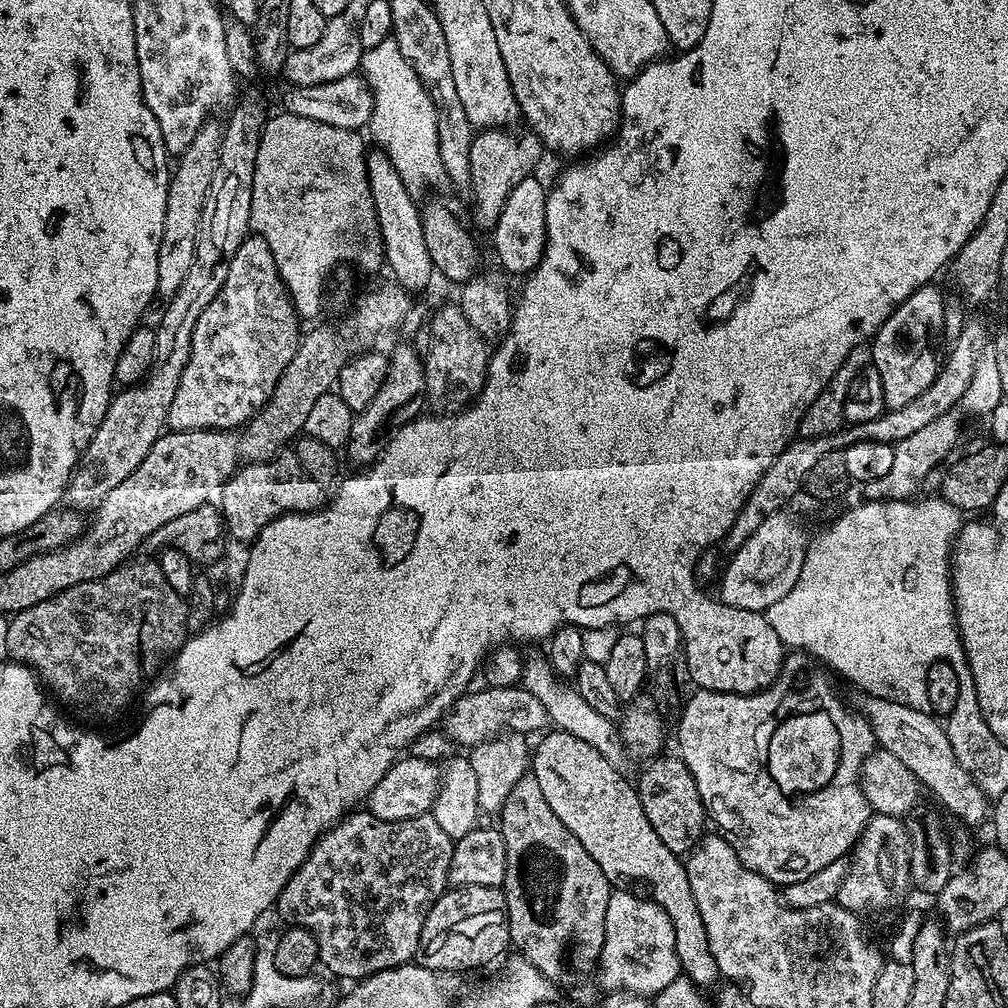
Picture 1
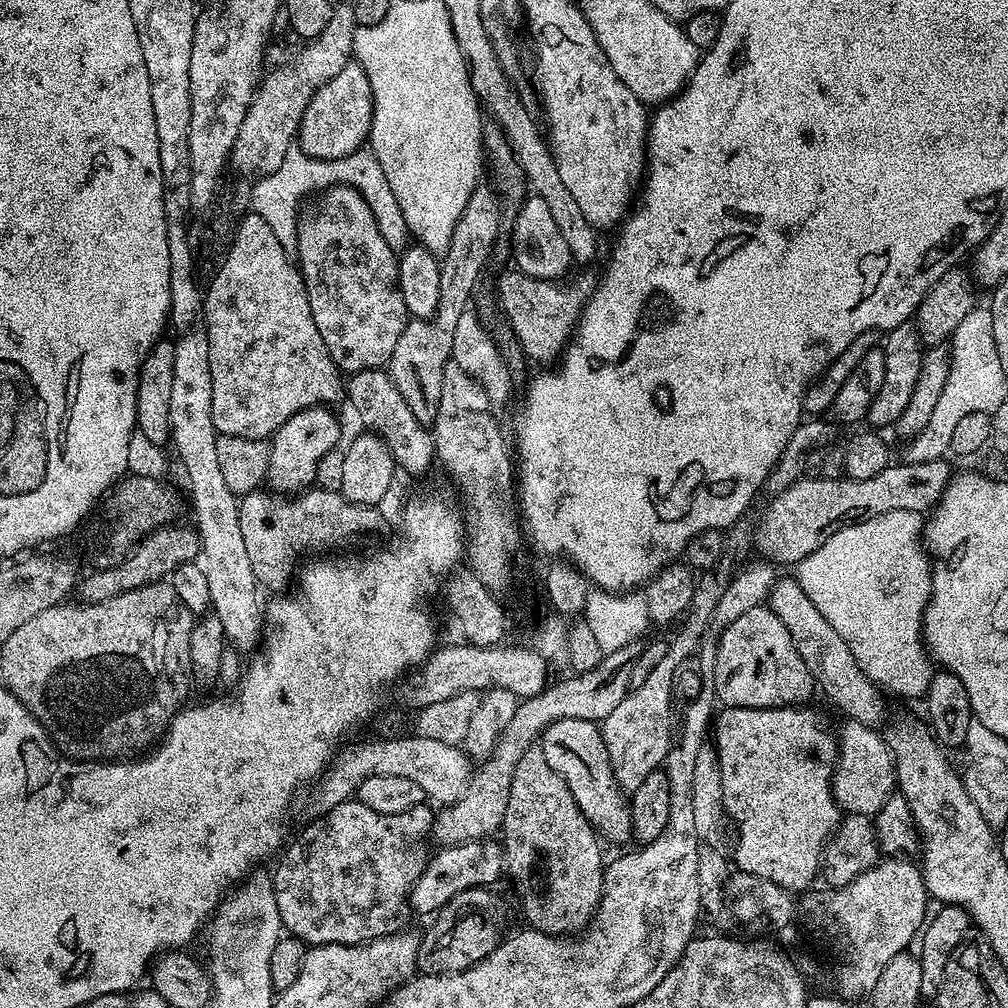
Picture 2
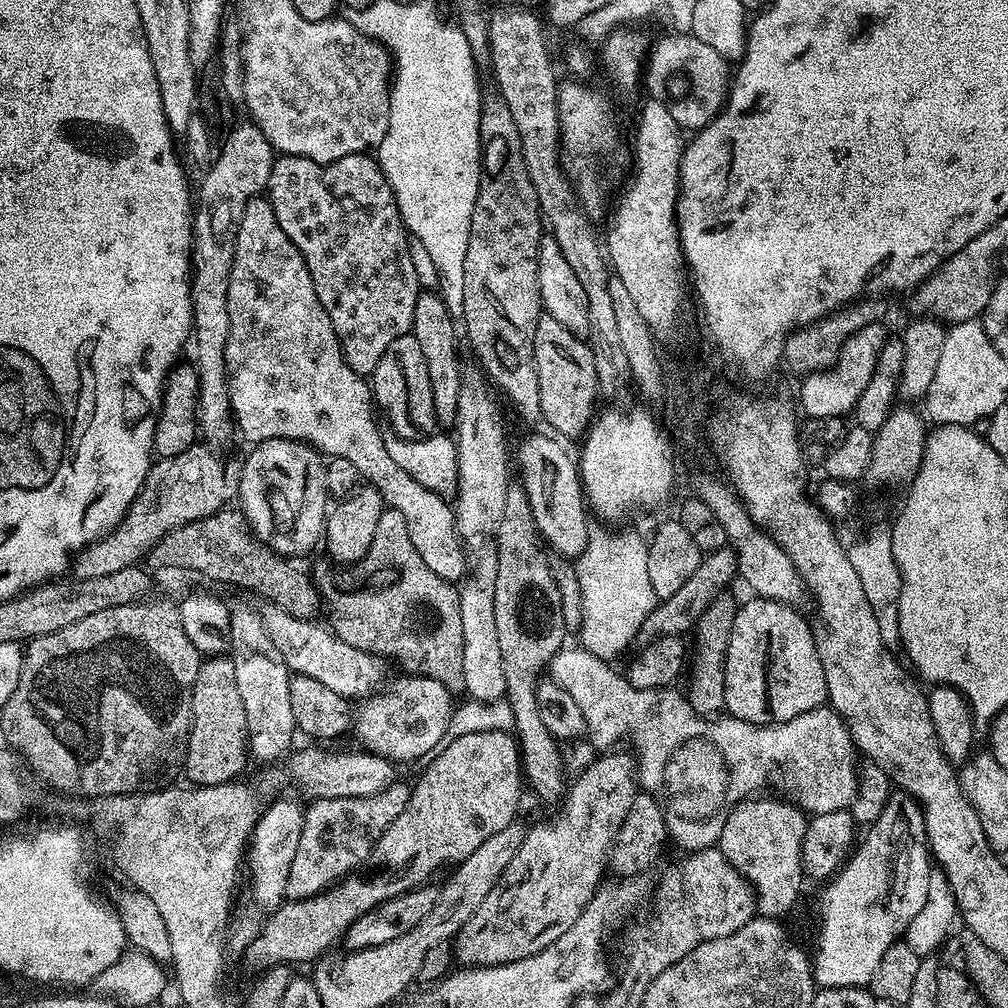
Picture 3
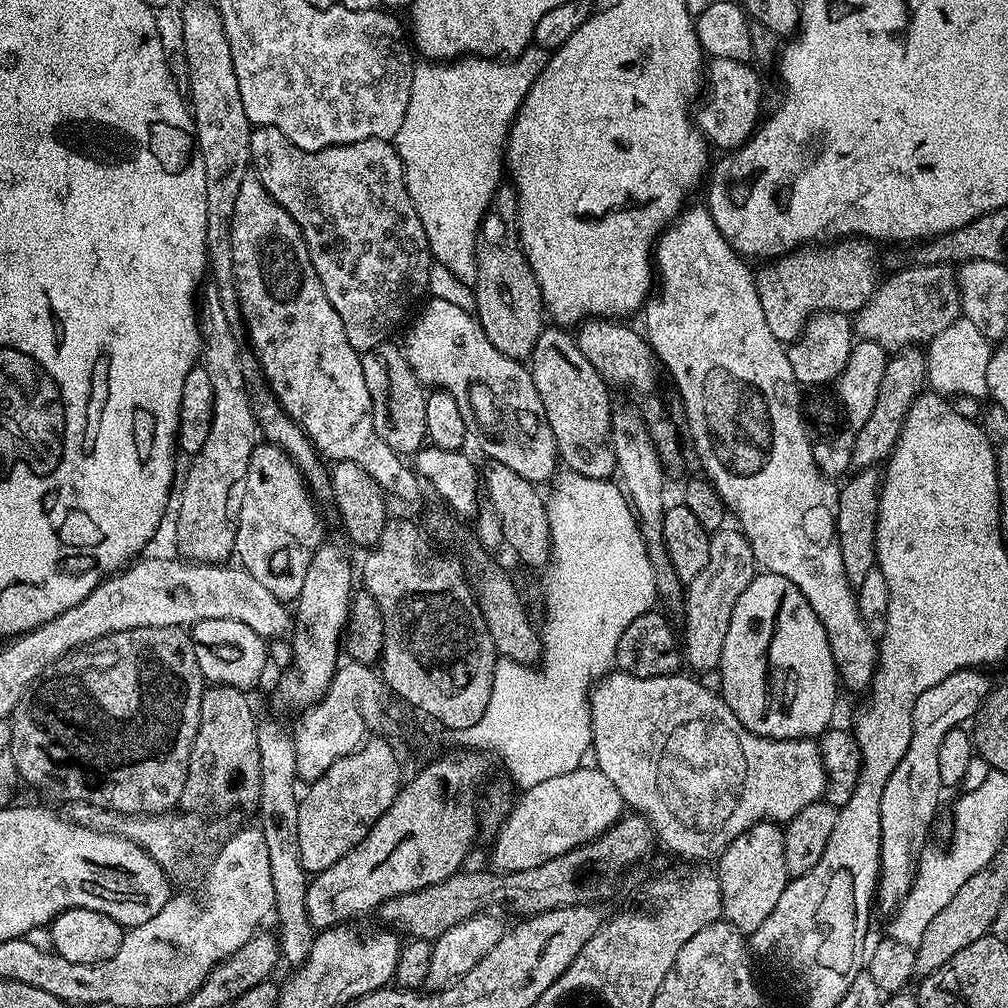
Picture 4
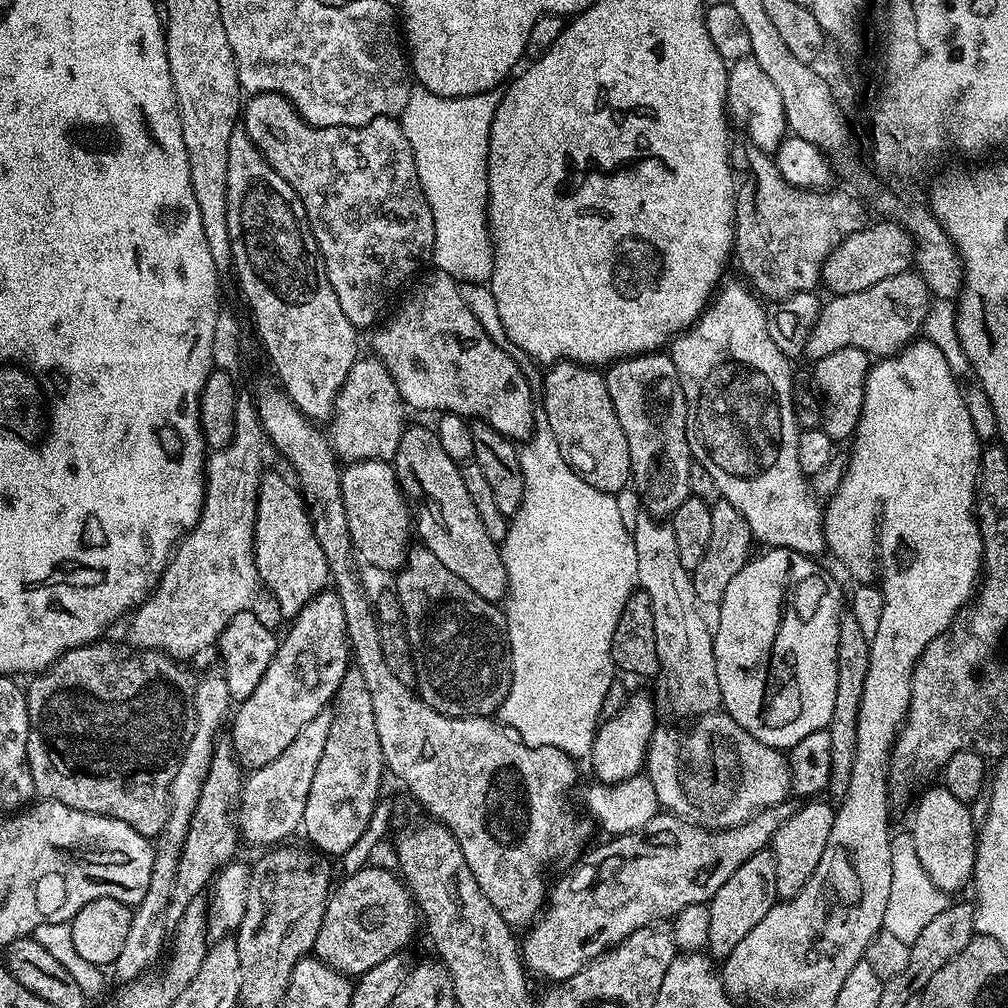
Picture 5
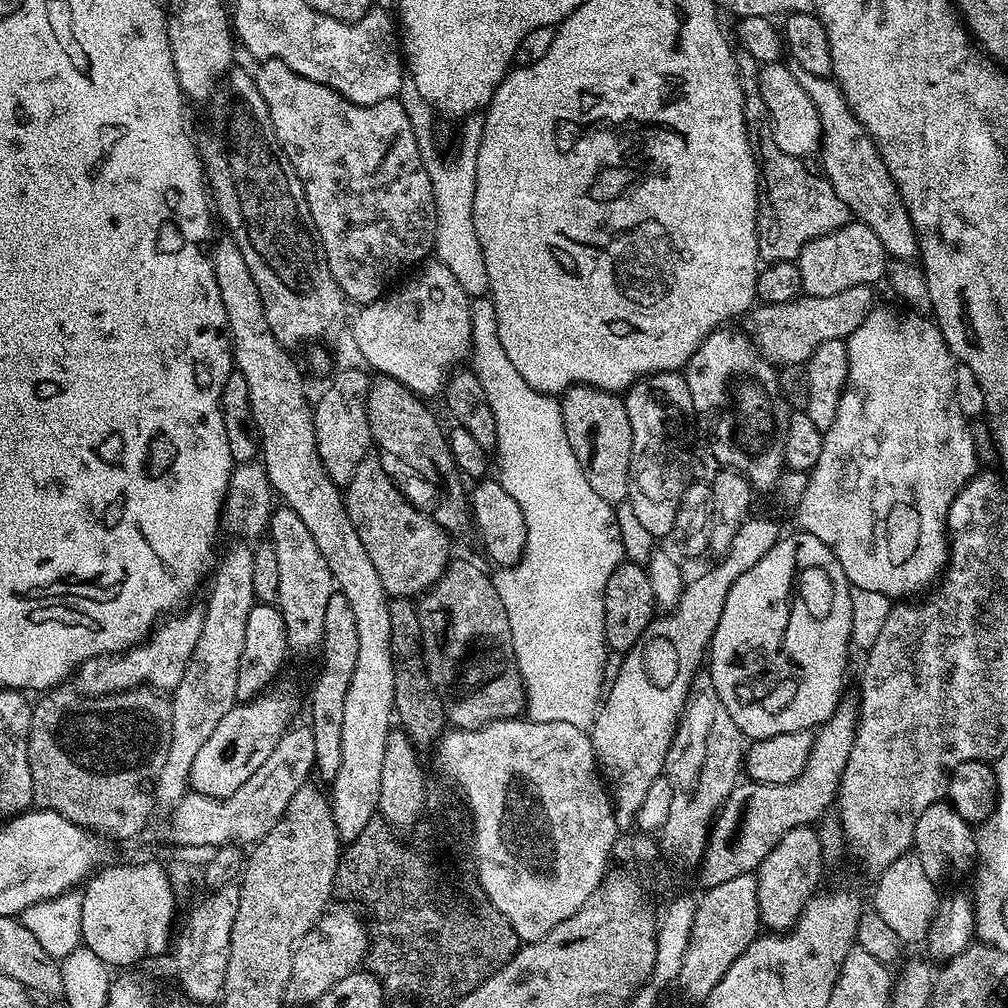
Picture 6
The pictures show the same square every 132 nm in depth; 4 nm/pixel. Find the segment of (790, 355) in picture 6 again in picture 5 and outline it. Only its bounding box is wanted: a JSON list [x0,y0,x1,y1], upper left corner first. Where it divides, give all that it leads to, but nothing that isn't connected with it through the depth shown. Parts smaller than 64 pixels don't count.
[804,270,930,362]

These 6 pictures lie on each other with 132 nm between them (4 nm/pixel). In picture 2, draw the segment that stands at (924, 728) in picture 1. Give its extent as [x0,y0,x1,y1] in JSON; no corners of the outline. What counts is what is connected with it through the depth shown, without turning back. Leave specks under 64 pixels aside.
[766,578,885,729]

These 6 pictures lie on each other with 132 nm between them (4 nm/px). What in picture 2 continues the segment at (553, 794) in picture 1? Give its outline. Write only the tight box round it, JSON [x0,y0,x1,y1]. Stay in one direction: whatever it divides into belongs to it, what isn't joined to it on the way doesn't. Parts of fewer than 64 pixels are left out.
[538,718,633,844]

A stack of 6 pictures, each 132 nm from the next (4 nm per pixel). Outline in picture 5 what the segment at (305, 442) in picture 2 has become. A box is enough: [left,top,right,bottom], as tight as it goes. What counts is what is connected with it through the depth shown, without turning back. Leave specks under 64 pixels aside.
[254,470,330,618]

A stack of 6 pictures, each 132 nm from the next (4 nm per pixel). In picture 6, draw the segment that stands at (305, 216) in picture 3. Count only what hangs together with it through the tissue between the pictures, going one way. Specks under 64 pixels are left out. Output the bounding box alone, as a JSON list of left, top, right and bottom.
[254,60,436,306]

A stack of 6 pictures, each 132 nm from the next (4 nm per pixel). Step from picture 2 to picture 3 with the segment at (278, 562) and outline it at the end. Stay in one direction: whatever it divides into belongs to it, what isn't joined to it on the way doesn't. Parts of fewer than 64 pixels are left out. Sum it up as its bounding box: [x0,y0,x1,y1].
[314,507,464,694]

